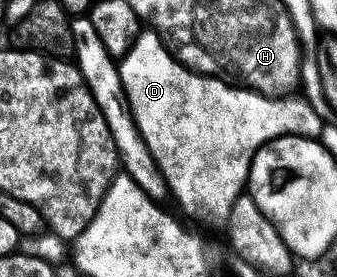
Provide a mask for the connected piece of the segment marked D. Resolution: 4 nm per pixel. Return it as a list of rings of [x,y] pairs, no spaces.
[[[140,33],[134,48],[118,63],[131,115],[167,182],[170,196],[179,201],[180,208],[189,217],[207,226],[223,226],[230,220],[239,197],[248,189],[251,165],[259,155],[259,149],[275,138],[298,135],[299,128],[305,124],[306,109],[295,96],[264,96],[250,88],[240,88],[230,81],[204,76],[180,59],[179,63],[167,51],[168,43],[158,33],[150,33]]]

